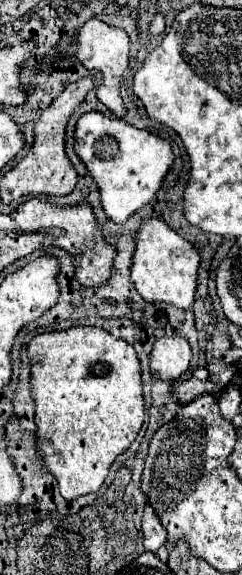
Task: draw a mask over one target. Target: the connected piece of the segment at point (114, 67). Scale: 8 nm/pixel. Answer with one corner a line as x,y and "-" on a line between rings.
97,18
85,22
77,34
77,54
75,54
75,60
79,60
83,66
91,68
91,70
99,70
103,74
103,82
101,86
97,88
97,98
107,106
111,108
117,118
125,118
127,114
127,106
123,102
123,98
119,96
119,86
121,86
121,78
123,78
123,72
127,70
129,66
129,50
131,50
131,40
127,36
125,30
121,28
113,28

